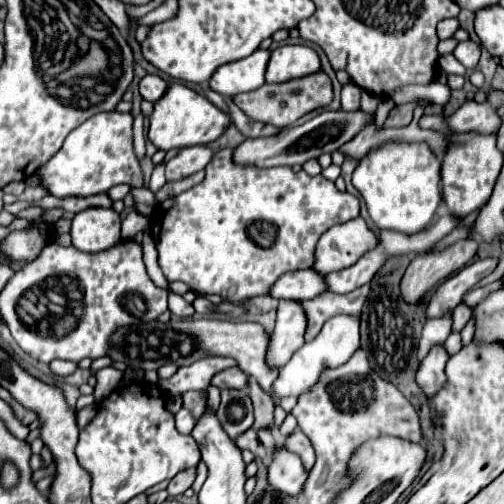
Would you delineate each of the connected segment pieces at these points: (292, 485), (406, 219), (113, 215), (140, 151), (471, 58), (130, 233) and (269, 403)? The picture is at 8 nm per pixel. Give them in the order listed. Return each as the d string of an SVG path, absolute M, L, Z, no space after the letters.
M278 445L272 451L272 461L268 463L268 483L274 489L288 495L300 495L306 477L308 473L296 453L284 449L284 445Z
M388 141L372 149L358 161L352 185L362 195L370 219L380 229L394 229L406 235L418 233L430 225L440 203L440 159L428 143L394 143Z
M84 209L74 215L70 235L76 249L100 253L120 243L120 215L112 209Z
M140 113L134 117L133 122L133 146L138 159L142 159L142 157L144 157L144 143L146 143L144 119L145 116Z
M462 41L456 45L456 49L452 51L452 55L466 67L466 69L474 69L478 65L480 59L480 45L474 41Z
M130 211L124 219L122 219L122 239L132 239L136 233L144 231L148 227L148 217Z
M252 377L248 379L248 395L254 403L254 417L256 417L254 429L270 427L274 423L274 401L272 401L272 397L266 391L262 391L262 387Z

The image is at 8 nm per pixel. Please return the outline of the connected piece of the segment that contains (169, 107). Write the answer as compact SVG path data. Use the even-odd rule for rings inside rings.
M172 83L168 85L166 93L154 103L154 109L150 113L148 139L154 143L156 149L162 151L206 145L218 139L228 125L230 125L230 117L226 117L226 113L222 113L216 105L212 105L204 95L196 93L194 89L182 83Z

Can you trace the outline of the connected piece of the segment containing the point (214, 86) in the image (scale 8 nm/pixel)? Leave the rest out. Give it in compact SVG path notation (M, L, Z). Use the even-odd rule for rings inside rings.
M256 49L250 57L220 65L208 79L208 87L224 97L234 97L236 93L248 93L264 85L264 69L268 65L270 51Z

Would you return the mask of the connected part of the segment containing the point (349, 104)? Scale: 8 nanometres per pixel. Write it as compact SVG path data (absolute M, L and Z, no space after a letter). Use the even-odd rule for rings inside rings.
M350 83L342 87L342 109L344 111L356 111L360 109L360 87Z

